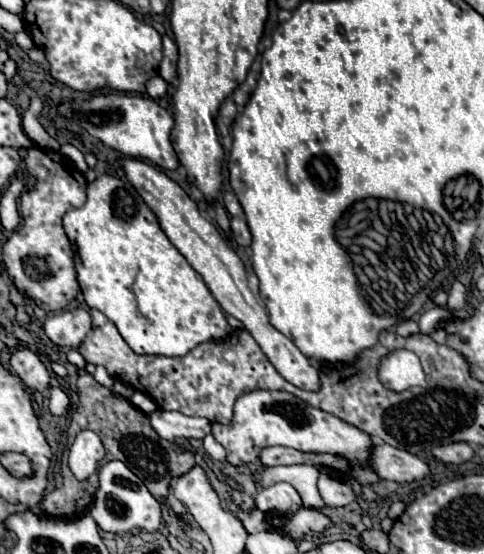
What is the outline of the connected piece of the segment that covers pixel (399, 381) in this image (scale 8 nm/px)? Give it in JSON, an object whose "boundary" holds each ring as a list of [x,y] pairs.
{"boundary":[[[406,350],[392,352],[392,356],[384,358],[380,364],[380,380],[388,388],[402,388],[402,390],[424,384],[424,372],[418,356]]]}

